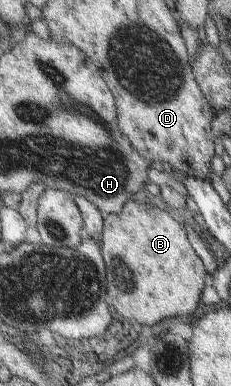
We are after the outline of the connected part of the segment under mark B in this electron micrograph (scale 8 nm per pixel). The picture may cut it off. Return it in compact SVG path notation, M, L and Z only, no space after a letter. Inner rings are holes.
M130 199L120 212L104 219L100 232L108 304L125 322L151 326L161 319L190 315L204 287L204 267L188 243L184 228L167 211L140 207Z

